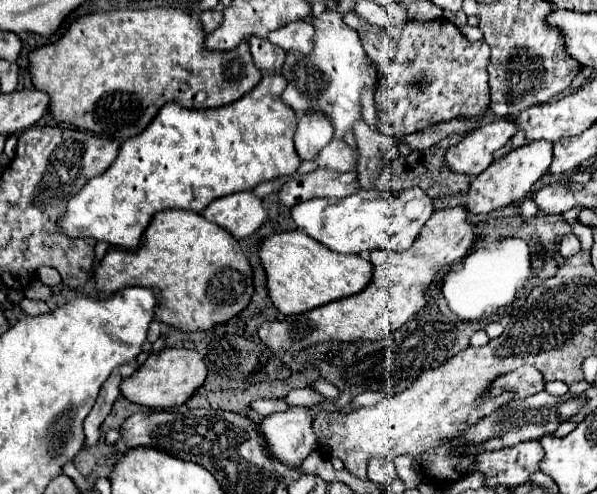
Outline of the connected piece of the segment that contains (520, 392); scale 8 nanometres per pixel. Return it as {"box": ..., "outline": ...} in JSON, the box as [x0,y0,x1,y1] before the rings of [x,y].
{"box":[487,365,545,399],"outline":[[[523,365],[521,369],[515,369],[511,373],[505,373],[505,375],[499,375],[487,389],[487,395],[493,395],[497,397],[499,393],[513,393],[513,399],[525,399],[529,395],[535,395],[539,393],[541,389],[545,389],[545,379],[543,375],[529,367],[529,365]]]}

